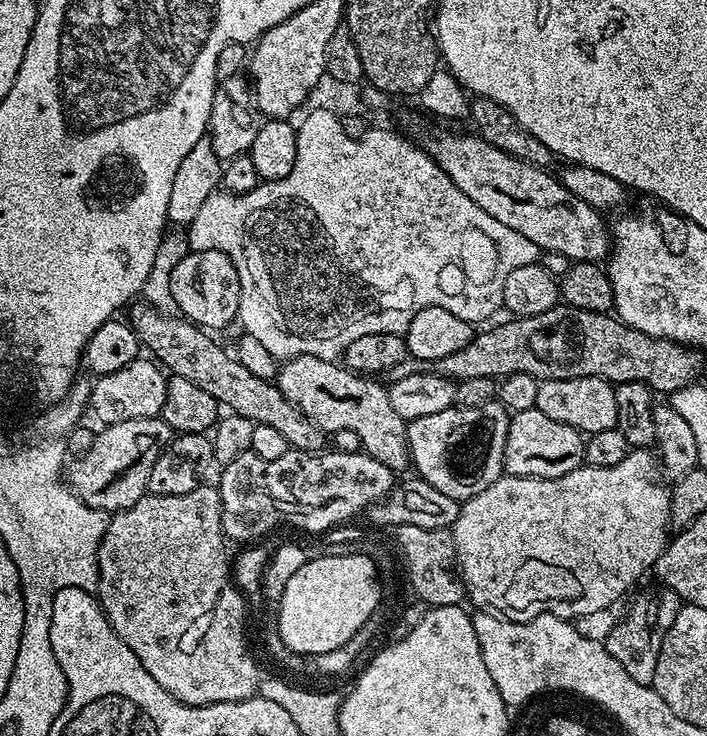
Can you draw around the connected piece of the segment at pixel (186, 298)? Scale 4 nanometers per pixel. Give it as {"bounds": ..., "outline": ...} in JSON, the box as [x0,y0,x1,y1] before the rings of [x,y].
{"bounds":[170,250,240,330],"outline":[[[222,250],[189,251],[174,268],[170,277],[170,293],[176,303],[175,311],[205,330],[224,328],[240,314],[238,270]]]}

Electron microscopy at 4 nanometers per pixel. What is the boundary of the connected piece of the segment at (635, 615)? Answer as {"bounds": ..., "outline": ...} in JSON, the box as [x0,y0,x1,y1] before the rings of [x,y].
{"bounds":[606,587,682,685],"outline":[[[655,587],[648,588],[645,592],[637,591],[631,597],[633,600],[628,613],[609,630],[608,640],[606,639],[608,653],[618,658],[618,662],[622,662],[622,670],[626,670],[626,674],[630,674],[634,682],[646,685],[651,685],[654,678],[654,669],[658,666],[658,654],[662,650],[662,638],[666,630],[674,626],[674,618],[678,618],[682,607],[680,596],[674,594],[672,588]]]}

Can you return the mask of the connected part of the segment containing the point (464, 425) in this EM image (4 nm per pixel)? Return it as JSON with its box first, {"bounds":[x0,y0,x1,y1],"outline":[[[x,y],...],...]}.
{"bounds":[407,399,509,502],"outline":[[[495,399],[477,408],[453,406],[442,410],[442,414],[426,414],[426,418],[407,421],[408,458],[411,467],[416,467],[415,475],[434,486],[434,490],[442,490],[442,494],[461,502],[470,499],[474,494],[482,494],[486,486],[493,484],[499,476],[505,475],[504,451],[509,419],[508,409],[499,399]]]}

